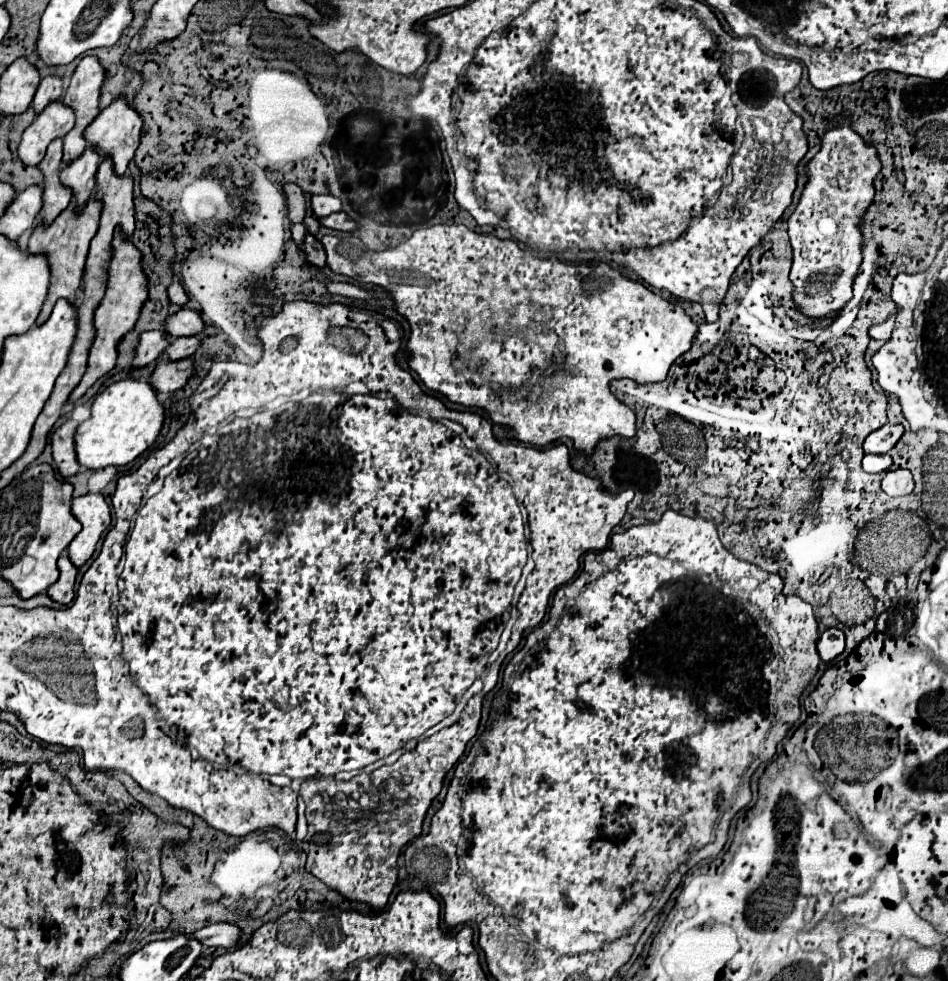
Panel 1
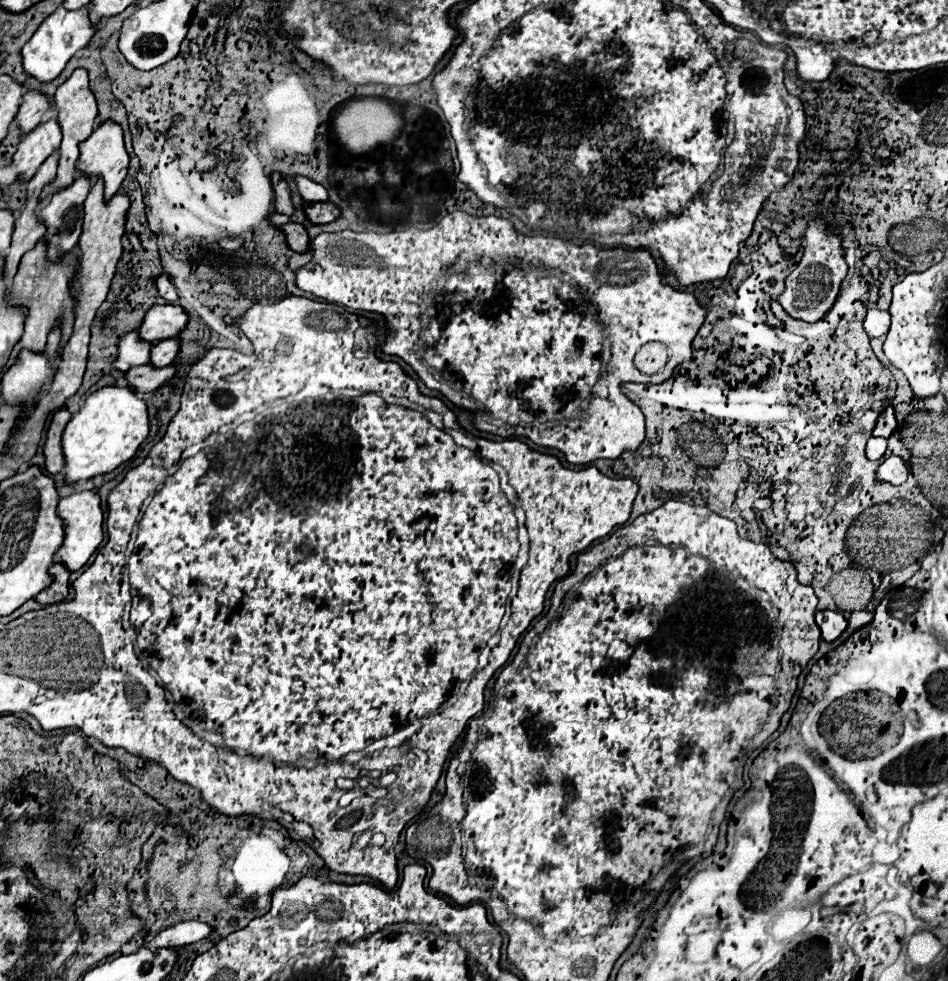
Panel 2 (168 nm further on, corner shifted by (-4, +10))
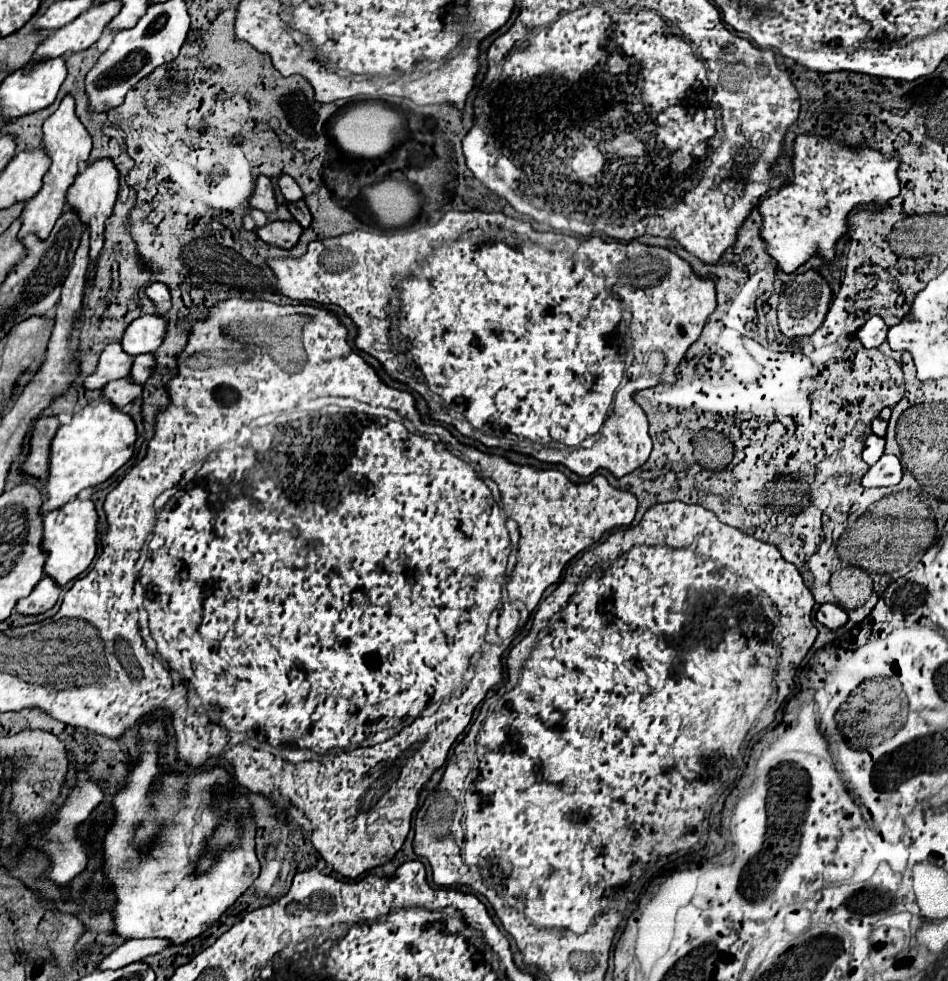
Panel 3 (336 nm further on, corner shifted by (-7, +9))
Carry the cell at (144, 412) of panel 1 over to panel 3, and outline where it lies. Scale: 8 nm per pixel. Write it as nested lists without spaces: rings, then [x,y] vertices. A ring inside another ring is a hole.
[[[101,401],[99,405],[83,407],[71,419],[71,423],[61,425],[51,441],[49,457],[49,475],[45,485],[45,501],[39,509],[39,515],[45,515],[53,509],[63,507],[77,497],[79,491],[95,487],[107,481],[121,465],[125,465],[133,455],[133,443],[137,439],[135,423],[129,415],[115,409],[111,403]]]

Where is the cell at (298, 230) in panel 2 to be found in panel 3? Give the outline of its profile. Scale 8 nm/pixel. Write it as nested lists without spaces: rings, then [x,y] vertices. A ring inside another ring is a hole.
[[[273,221],[267,223],[265,227],[257,227],[255,233],[259,239],[271,245],[279,245],[283,249],[291,249],[299,241],[301,225],[297,221]]]

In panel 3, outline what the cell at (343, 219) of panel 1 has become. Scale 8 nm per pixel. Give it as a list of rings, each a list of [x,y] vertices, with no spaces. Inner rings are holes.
[[[301,199],[301,201],[293,201],[293,203],[287,203],[287,209],[291,211],[291,215],[295,217],[295,221],[297,221],[303,229],[311,223],[311,213],[309,213],[309,209],[307,209],[307,205],[305,205],[303,199]]]

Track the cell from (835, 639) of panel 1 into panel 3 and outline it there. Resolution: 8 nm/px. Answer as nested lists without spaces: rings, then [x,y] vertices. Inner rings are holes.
[[[825,603],[817,611],[817,621],[829,629],[837,629],[847,623],[847,613],[835,603]]]

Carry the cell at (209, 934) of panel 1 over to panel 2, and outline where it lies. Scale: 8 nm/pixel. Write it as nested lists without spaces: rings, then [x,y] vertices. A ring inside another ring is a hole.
[[[180,922],[176,926],[170,926],[168,930],[160,932],[154,940],[144,942],[146,948],[162,948],[162,946],[186,946],[192,942],[200,942],[208,938],[214,932],[214,928],[206,922]]]

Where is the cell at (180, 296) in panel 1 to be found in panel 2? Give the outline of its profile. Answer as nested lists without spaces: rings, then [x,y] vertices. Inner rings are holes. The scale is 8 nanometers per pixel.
[[[160,274],[158,280],[156,280],[156,288],[160,292],[160,296],[164,300],[168,300],[170,304],[174,304],[178,300],[178,294],[176,294],[176,288],[174,288],[174,282],[170,280],[168,274]]]

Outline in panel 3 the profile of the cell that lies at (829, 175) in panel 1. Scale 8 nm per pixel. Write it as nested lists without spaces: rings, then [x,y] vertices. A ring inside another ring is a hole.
[[[807,271],[803,275],[795,277],[795,281],[781,295],[781,301],[777,307],[779,331],[789,339],[813,335],[819,329],[819,325],[825,321],[825,315],[829,309],[829,299],[831,299],[831,289],[817,271]]]

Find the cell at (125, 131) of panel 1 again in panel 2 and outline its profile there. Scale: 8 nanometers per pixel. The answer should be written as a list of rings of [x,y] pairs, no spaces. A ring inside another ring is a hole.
[[[104,120],[84,142],[80,142],[78,170],[86,172],[90,178],[104,178],[106,200],[118,192],[128,162],[130,156],[124,148],[124,130],[114,120]]]

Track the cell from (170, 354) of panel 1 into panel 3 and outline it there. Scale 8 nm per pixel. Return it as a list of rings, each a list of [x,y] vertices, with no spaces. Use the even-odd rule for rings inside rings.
[[[137,355],[133,357],[133,367],[131,367],[131,373],[129,373],[129,379],[133,383],[145,383],[153,371],[153,363],[151,361],[151,355]]]

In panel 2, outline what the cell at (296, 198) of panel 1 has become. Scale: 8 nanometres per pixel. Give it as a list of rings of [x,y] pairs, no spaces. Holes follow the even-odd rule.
[[[274,172],[274,174],[270,176],[270,180],[272,180],[274,192],[276,192],[276,212],[292,216],[296,208],[294,208],[294,202],[292,202],[292,192],[290,192],[290,186],[288,186],[286,178],[284,178],[280,172]]]

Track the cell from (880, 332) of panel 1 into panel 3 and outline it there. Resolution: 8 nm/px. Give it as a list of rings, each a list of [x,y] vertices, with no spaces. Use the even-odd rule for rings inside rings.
[[[871,317],[857,333],[859,341],[863,343],[863,347],[871,349],[871,347],[879,347],[883,341],[885,341],[885,335],[887,335],[889,327],[883,323],[881,317]]]

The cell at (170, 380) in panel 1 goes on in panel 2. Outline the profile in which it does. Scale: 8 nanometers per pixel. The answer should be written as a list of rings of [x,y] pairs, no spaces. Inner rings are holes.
[[[144,364],[144,366],[136,366],[130,368],[126,372],[130,386],[136,392],[154,392],[158,390],[162,384],[166,384],[168,380],[172,380],[172,376],[176,374],[176,366],[164,366],[164,368],[156,368],[152,364]]]

